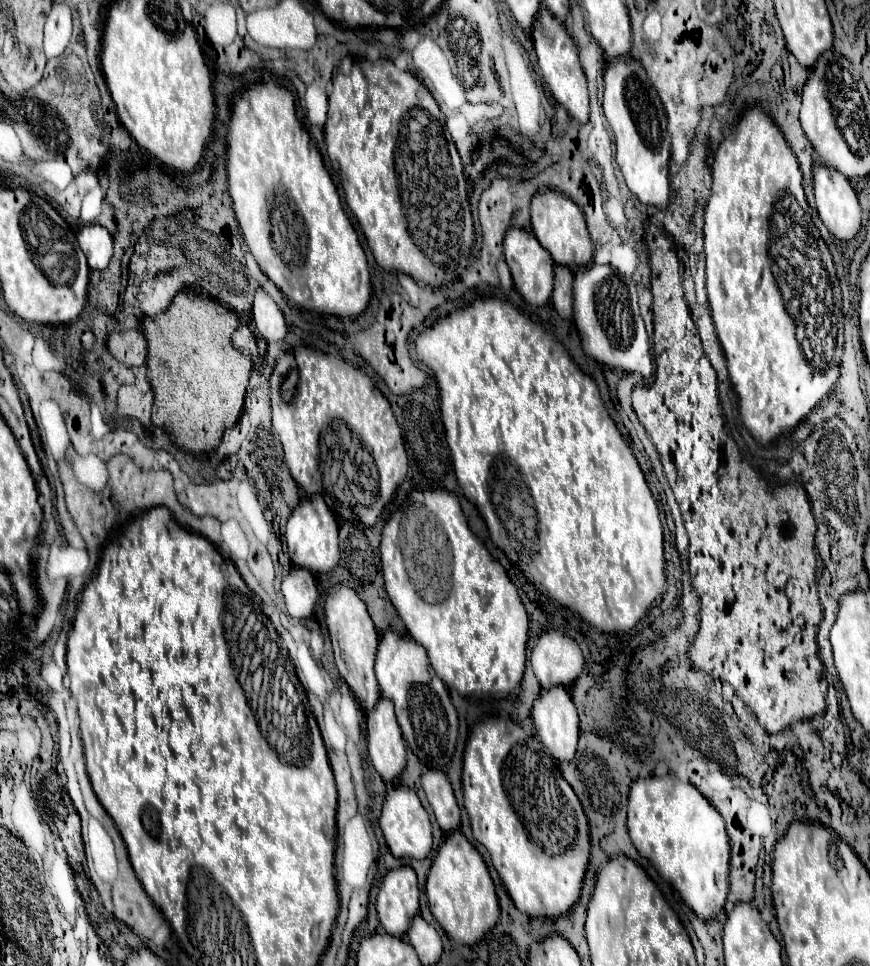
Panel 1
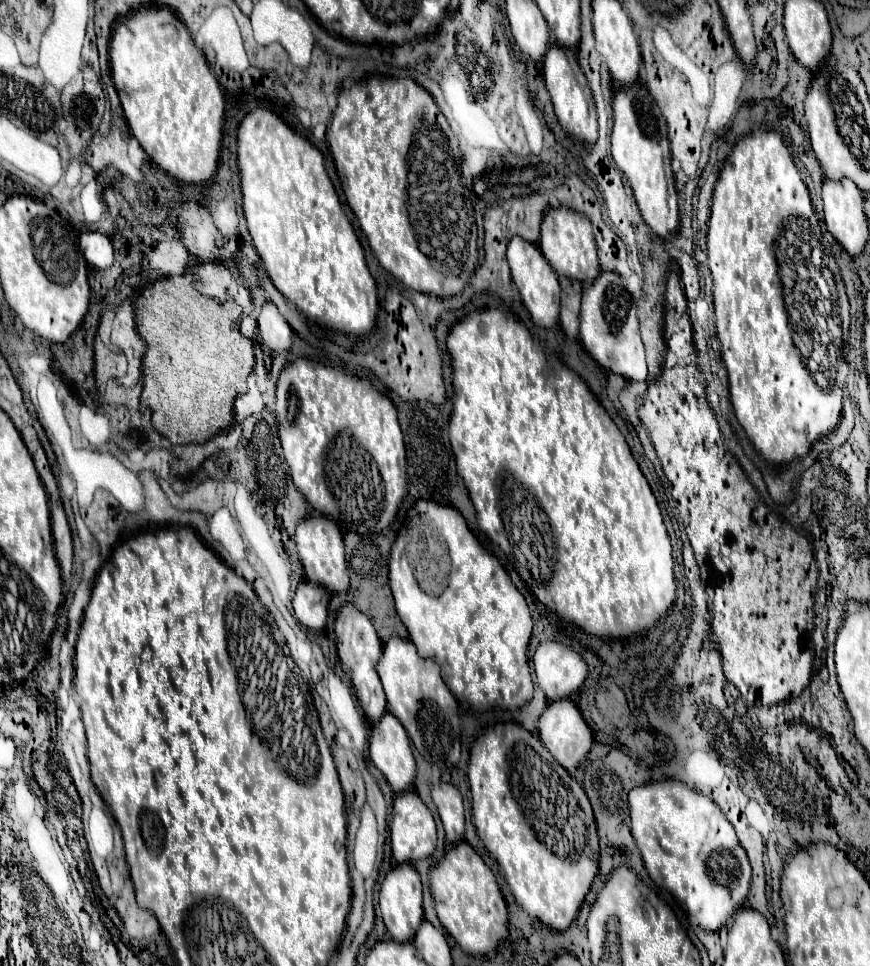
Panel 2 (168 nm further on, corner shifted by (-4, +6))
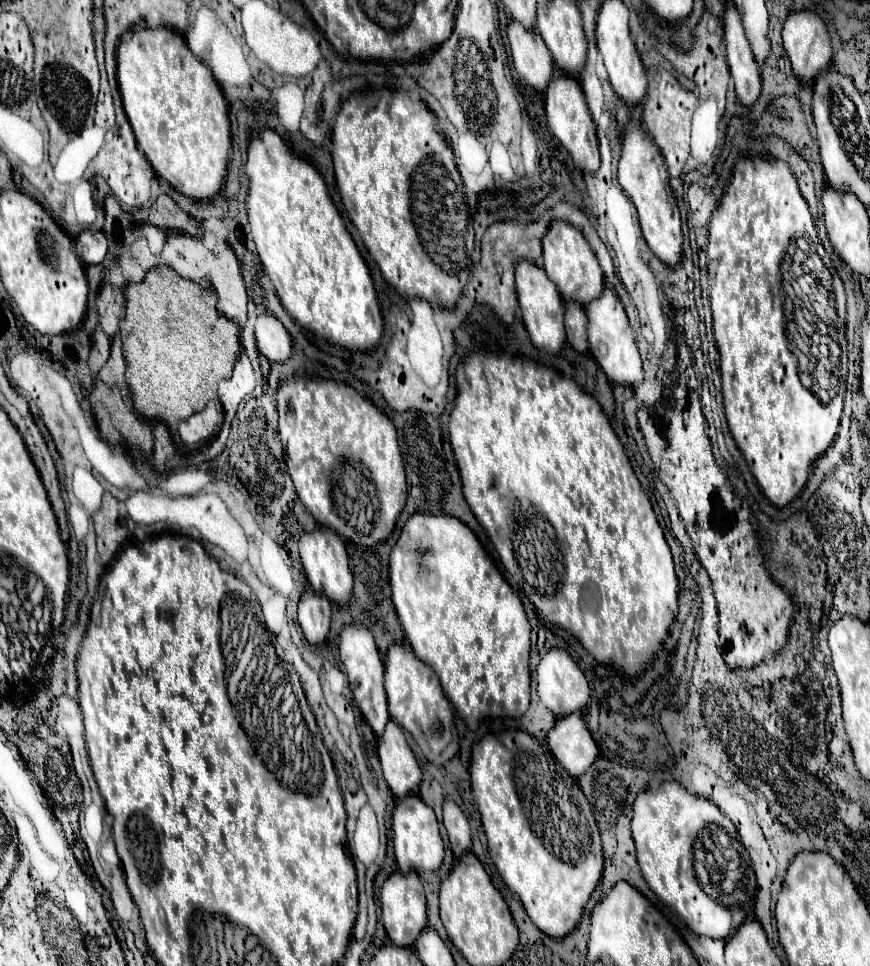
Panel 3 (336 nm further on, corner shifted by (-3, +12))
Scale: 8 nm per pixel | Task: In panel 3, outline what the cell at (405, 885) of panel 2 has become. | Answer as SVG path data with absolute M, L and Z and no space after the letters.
M416 872L390 874L382 884L380 904L382 904L382 922L384 922L384 928L390 936L390 940L396 946L414 946L418 934L428 924L428 920L426 920L426 896L424 896L424 888L420 884L418 874Z

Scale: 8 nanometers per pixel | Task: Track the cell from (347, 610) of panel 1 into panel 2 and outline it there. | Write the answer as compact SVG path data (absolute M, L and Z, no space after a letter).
M347 604L347 606L343 606L343 610L337 616L335 636L337 636L337 656L339 656L339 662L341 662L341 668L351 678L355 696L357 696L367 720L379 722L381 716L385 714L385 706L387 706L383 686L381 686L377 670L375 670L375 666L377 666L377 662L383 654L383 644L381 644L381 640L375 632L371 620L363 612L359 612L355 606Z

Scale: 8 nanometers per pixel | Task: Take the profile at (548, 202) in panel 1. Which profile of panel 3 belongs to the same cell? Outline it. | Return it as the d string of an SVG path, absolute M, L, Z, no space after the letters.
M556 220L550 224L542 244L544 270L548 278L558 286L564 300L578 300L580 304L588 304L600 296L604 288L604 274L596 260L596 254L592 252L588 240L584 240L584 234L578 228L572 228L572 224L564 224L564 220Z

